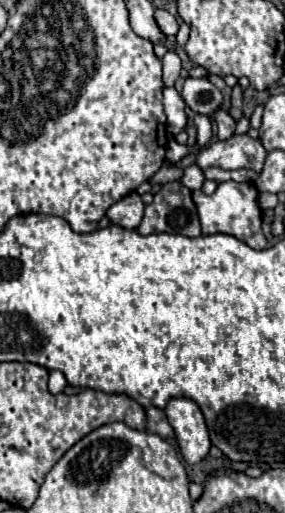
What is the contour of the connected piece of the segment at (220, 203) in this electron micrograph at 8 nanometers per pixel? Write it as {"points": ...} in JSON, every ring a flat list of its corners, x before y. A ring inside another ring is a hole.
{"points":[[226,181,216,187,214,195,194,195,192,199,198,207,202,233,226,233,244,241,252,249,266,249,266,237,262,233,262,211,258,207,258,189,254,183]]}

